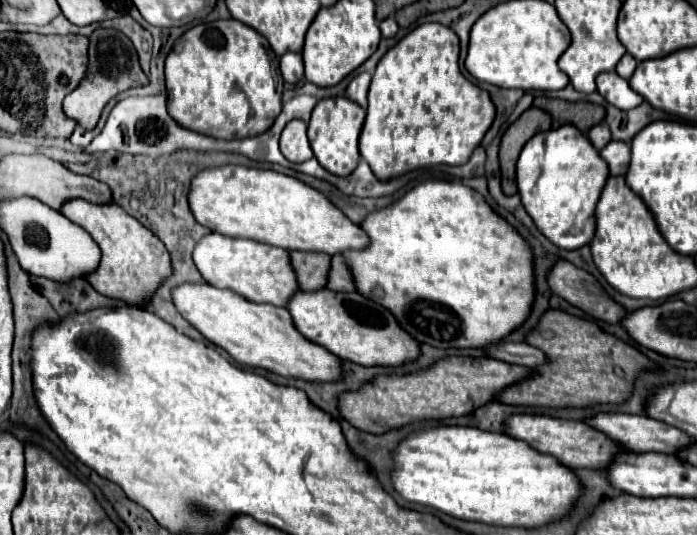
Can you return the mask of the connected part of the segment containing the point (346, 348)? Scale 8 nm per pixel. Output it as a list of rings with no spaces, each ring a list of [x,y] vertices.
[[[319,289],[319,291],[297,291],[291,301],[289,301],[289,313],[293,315],[295,327],[313,343],[323,345],[325,349],[329,349],[331,353],[335,353],[337,357],[351,361],[351,363],[359,363],[359,365],[381,365],[381,367],[399,367],[405,363],[415,361],[421,355],[421,343],[415,341],[393,317],[393,313],[389,313],[389,309],[381,307],[379,303],[359,295],[359,293],[335,293],[331,289]]]

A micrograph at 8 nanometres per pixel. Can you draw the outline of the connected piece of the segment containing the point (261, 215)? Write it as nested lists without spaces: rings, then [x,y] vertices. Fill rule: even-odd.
[[[237,165],[207,169],[197,177],[193,177],[189,203],[195,219],[201,225],[227,237],[257,239],[259,243],[267,243],[271,247],[283,247],[287,251],[311,251],[311,253],[327,253],[327,255],[337,255],[343,251],[359,251],[369,245],[367,233],[363,233],[363,229],[357,223],[353,223],[347,215],[343,215],[343,211],[337,209],[321,191],[301,183],[295,177],[275,171],[247,169]]]

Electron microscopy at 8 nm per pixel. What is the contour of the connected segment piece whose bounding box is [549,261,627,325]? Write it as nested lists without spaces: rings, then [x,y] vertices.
[[[559,261],[553,267],[549,285],[559,297],[587,311],[595,319],[619,325],[621,319],[627,315],[627,309],[615,303],[591,273],[575,267],[569,261]]]

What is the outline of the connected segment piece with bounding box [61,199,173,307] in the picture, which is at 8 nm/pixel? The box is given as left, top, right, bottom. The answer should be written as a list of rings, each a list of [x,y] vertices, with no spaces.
[[[77,199],[67,201],[61,213],[73,223],[81,225],[101,247],[103,257],[99,269],[85,277],[101,295],[109,299],[121,299],[131,307],[145,307],[159,285],[171,277],[173,267],[165,245],[137,219],[129,217],[129,213],[125,213],[119,205],[93,205],[89,201]]]

